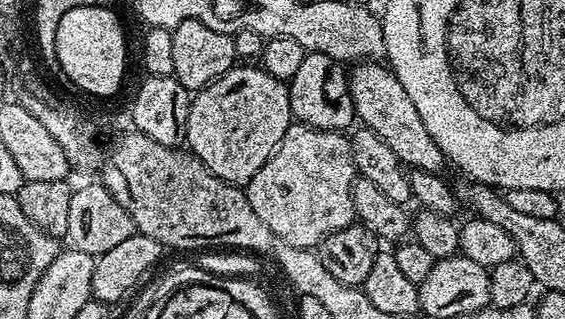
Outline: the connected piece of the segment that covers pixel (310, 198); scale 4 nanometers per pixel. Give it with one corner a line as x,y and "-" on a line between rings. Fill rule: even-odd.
291,123
284,139
275,147
264,167
260,167
260,171
256,171
256,175
252,175
252,179
246,182
244,192
252,211
260,215
260,219
281,244
314,249
321,246
322,240
332,231
355,224
350,194
355,176
349,136
332,129
311,129
308,125

